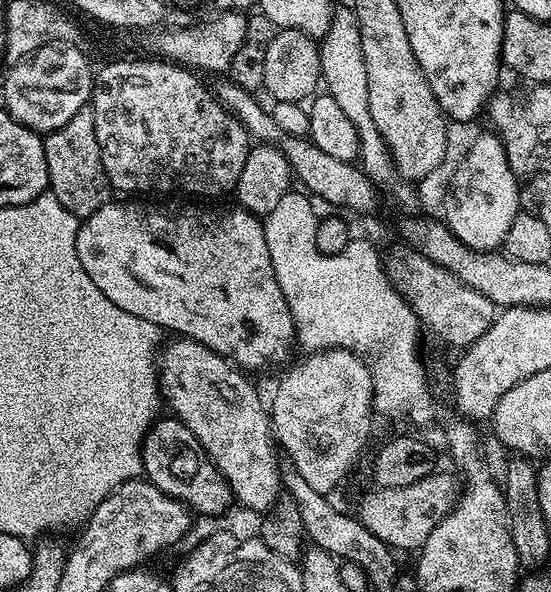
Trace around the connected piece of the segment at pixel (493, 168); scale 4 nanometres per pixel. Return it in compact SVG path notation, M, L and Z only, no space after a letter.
M493 131L479 132L466 150L463 161L452 175L444 206L444 222L452 235L470 249L493 253L502 249L502 241L520 212L518 191L520 178L512 171L504 143Z

